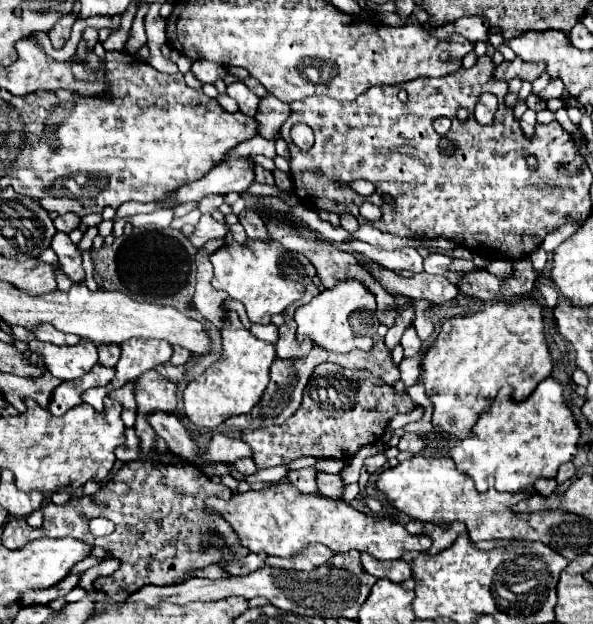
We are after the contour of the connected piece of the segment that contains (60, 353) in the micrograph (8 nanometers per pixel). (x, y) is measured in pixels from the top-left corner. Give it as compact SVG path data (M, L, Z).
M88 340L70 348L60 348L50 342L28 342L28 348L30 352L38 354L46 370L60 380L80 378L98 362L96 346Z

